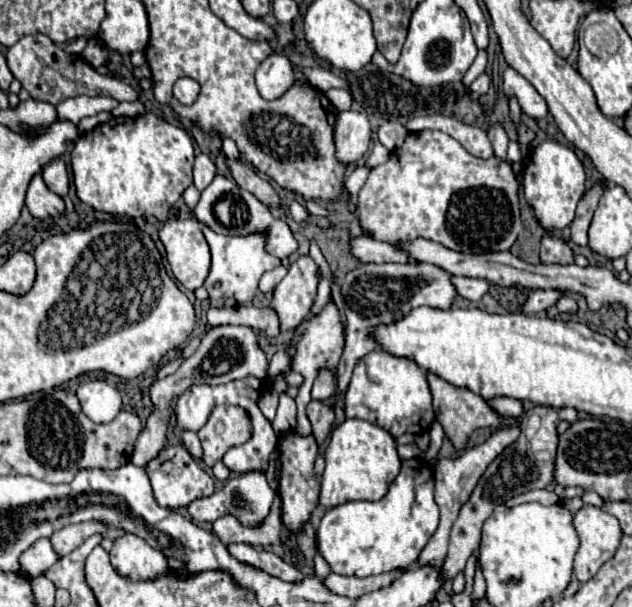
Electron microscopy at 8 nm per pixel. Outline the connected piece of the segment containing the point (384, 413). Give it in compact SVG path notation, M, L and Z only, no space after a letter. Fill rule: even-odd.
M385 350L365 354L353 370L349 388L345 392L345 416L373 422L387 430L393 438L411 432L423 434L435 422L431 406L431 390L425 372L409 358L397 358Z

